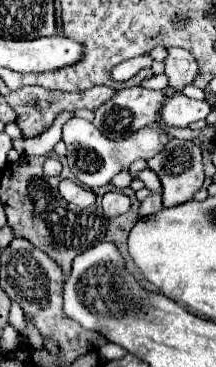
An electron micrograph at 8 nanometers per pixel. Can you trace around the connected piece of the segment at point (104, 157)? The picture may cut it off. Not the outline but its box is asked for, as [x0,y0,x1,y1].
[61,118,169,188]

